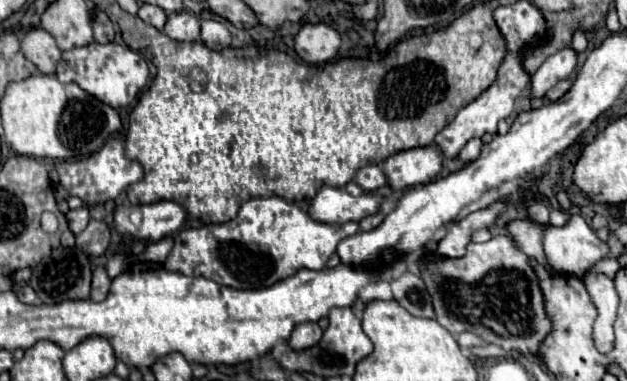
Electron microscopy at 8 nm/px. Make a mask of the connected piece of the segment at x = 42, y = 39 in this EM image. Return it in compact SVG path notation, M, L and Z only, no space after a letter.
M37 27L31 29L25 39L21 41L23 55L45 75L53 75L61 57L61 49L57 47L51 33Z

